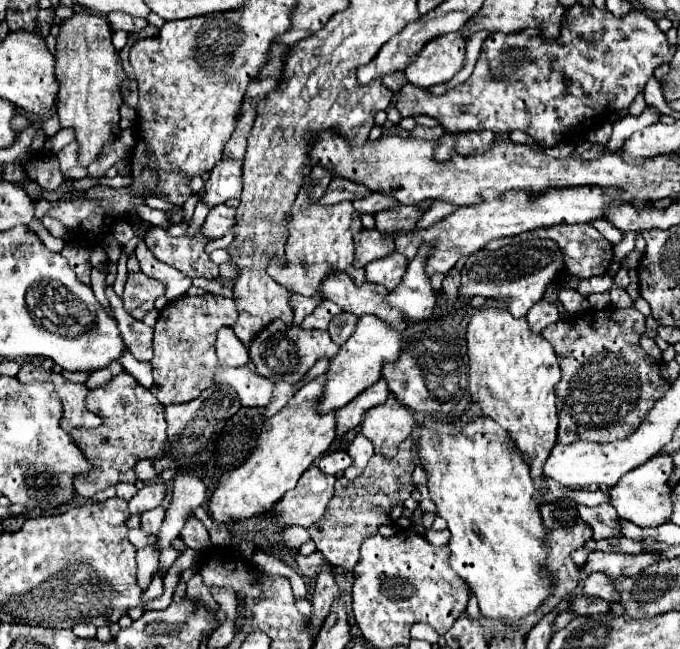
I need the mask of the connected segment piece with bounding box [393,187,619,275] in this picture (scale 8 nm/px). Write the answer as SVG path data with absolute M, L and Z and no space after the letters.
M567 187L567 189L553 189L553 191L549 189L549 191L545 191L537 199L529 199L523 191L503 191L503 193L497 193L497 191L487 189L487 191L481 191L481 201L479 203L467 205L467 207L459 207L455 213L447 215L445 219L433 223L427 229L409 231L405 235L393 235L393 239L395 239L395 251L401 253L401 255L405 255L407 261L411 261L413 255L417 255L421 243L433 243L433 251L429 251L429 259L425 263L425 271L427 271L427 275L433 275L433 273L443 273L445 275L463 255L479 251L491 239L515 237L515 235L525 233L525 231L533 231L533 229L539 229L539 227L563 225L563 223L591 223L593 219L599 219L603 215L607 203L611 203L615 199L619 199L617 191L605 191L605 193L601 193L601 189L597 189L597 187Z

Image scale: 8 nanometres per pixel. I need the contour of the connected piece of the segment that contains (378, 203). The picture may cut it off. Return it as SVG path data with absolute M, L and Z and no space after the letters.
M371 193L369 197L363 197L363 199L353 199L353 207L357 207L357 211L359 211L359 213L371 213L371 215L375 215L377 211L397 207L397 201L395 201L395 199L391 199L389 195Z

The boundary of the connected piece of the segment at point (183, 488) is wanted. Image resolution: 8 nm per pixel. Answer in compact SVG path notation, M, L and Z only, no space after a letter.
M177 475L173 483L173 495L171 505L167 509L165 521L161 525L161 531L157 535L157 549L169 547L175 537L179 537L179 531L183 529L187 515L193 513L195 507L203 505L207 499L207 487L205 483L195 475Z

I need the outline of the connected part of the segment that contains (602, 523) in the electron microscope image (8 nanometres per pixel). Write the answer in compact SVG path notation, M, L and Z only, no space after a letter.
M611 503L599 505L599 507L585 507L585 505L577 505L577 511L581 515L581 519L585 519L585 523L589 523L589 527L593 529L593 537L601 539L601 537L615 537L621 535L615 527L617 521L617 511Z

